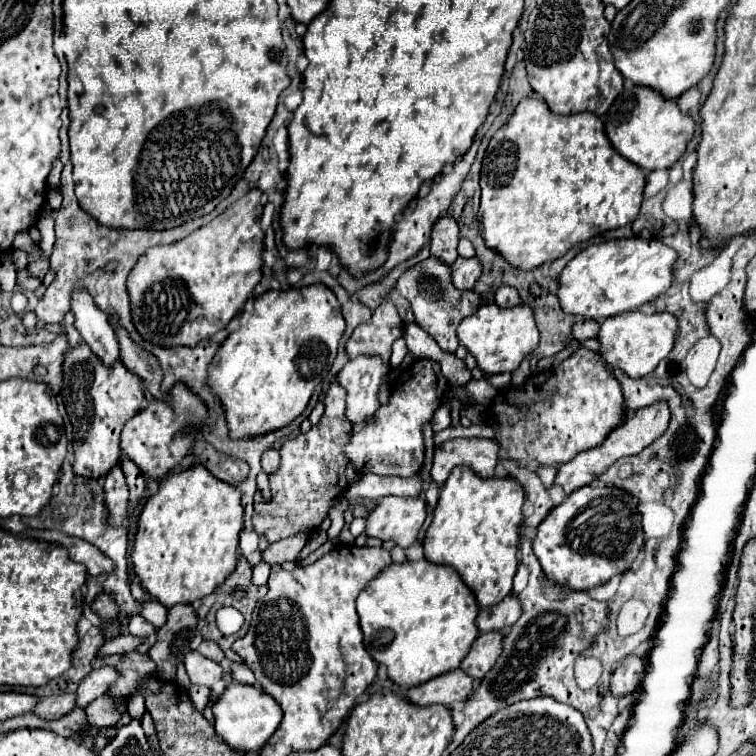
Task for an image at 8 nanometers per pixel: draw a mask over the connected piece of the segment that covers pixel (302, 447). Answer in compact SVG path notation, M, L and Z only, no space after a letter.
M333 383L325 397L325 413L319 425L311 427L309 433L299 433L293 439L287 439L281 449L281 463L275 473L269 475L269 497L263 497L261 491L255 493L255 515L253 527L257 533L267 535L271 543L285 539L301 529L317 529L327 517L327 511L335 497L347 489L345 469L347 457L343 453L345 445L351 439L353 425L345 417L347 395L339 383Z

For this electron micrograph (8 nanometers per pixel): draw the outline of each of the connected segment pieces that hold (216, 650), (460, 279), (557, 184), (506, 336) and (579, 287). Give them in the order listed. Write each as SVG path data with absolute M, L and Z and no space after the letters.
M203 641L197 651L199 651L203 657L207 657L207 659L211 659L211 661L217 661L217 663L225 657L223 651L221 651L221 647L219 647L215 641Z
M459 257L451 265L451 277L453 277L453 283L457 285L457 289L473 289L473 285L481 277L481 271L483 271L483 267L477 257L471 257L471 259Z
M525 97L515 107L507 125L503 125L483 157L481 169L481 207L479 223L485 245L509 257L519 269L535 269L545 261L563 257L573 245L599 233L625 227L637 219L647 177L631 161L613 153L605 137L605 125L595 113L557 115L539 97Z
M497 303L483 305L477 313L465 317L457 329L459 341L477 359L483 373L509 373L515 371L525 357L529 357L539 345L539 331L535 325L535 313L529 305L519 303L515 307L501 309Z
M623 237L623 239L609 239L597 245L589 245L577 257L573 257L563 269L563 273L559 275L561 307L565 309L565 313L573 313L573 315L581 315L597 321L603 321L605 317L613 317L623 311L635 311L643 303L655 301L659 295L663 295L671 287L675 263L677 263L677 251L655 237L651 239Z

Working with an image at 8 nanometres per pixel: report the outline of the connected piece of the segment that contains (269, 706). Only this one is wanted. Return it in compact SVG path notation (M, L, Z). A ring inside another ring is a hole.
M241 683L227 685L225 693L213 705L213 715L215 715L217 735L231 749L235 749L239 753L261 751L263 745L269 741L269 737L275 733L279 721L283 719L283 711L273 697L269 697L263 689L259 689L255 685L241 685Z

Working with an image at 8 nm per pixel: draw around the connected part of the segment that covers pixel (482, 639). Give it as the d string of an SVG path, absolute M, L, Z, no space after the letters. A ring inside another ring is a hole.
M501 631L481 633L475 639L469 655L461 661L461 669L469 673L473 679L483 679L503 651L503 637L505 635Z

